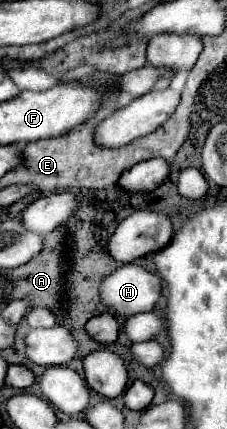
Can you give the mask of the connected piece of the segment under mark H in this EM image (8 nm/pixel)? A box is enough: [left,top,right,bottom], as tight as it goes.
[99,265,161,317]

